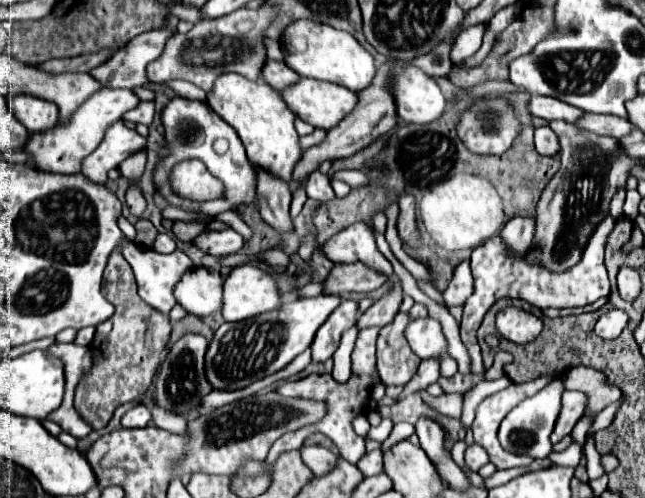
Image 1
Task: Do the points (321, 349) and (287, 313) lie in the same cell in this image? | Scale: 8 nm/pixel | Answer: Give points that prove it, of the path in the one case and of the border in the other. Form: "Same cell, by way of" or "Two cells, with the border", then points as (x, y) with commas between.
Two cells, with the border (310, 348), (321, 325), (327, 321), (329, 315), (334, 310), (337, 310), (337, 307), (340, 307), (344, 298)

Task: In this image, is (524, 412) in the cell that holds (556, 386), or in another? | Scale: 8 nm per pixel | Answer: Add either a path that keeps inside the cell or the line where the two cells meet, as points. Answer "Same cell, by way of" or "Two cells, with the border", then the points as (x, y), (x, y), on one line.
Same cell, by way of (543, 404)

